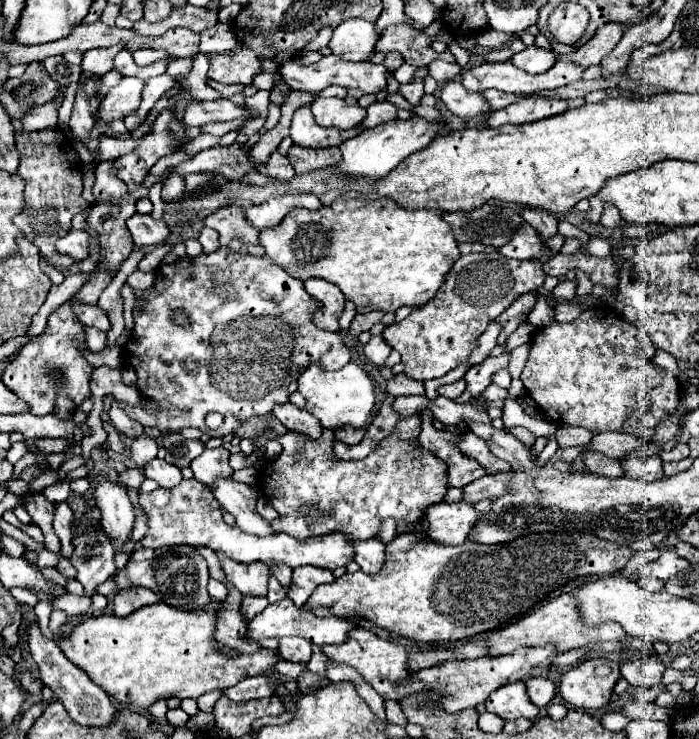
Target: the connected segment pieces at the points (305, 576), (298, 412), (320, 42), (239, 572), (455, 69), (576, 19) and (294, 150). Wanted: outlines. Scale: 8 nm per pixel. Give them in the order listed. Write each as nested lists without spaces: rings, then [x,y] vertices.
[[[298,566],[292,572],[292,582],[288,586],[288,598],[300,608],[308,602],[310,594],[320,584],[330,584],[330,582],[334,582],[334,576],[330,570],[322,570],[314,566]]]
[[[282,404],[282,406],[276,406],[272,410],[272,414],[288,428],[288,430],[294,430],[294,432],[302,432],[306,434],[310,440],[318,440],[322,436],[322,426],[320,422],[308,414],[304,408],[298,408],[294,404]]]
[[[330,26],[322,28],[322,30],[318,32],[316,40],[312,40],[312,42],[310,42],[310,46],[306,46],[306,50],[318,50],[318,48],[326,46],[326,44],[330,42],[330,36],[332,36],[332,28],[330,28]]]
[[[220,556],[222,570],[226,578],[244,594],[244,596],[266,596],[266,586],[270,578],[270,568],[264,562],[240,564],[226,556]]]
[[[434,60],[434,62],[430,64],[430,76],[436,78],[440,84],[454,80],[454,78],[460,74],[460,70],[462,70],[462,68],[460,68],[458,64],[448,64],[448,62],[444,62],[444,60]]]
[[[566,2],[556,8],[552,16],[552,26],[550,30],[554,32],[554,38],[562,44],[574,44],[586,30],[588,26],[588,12],[572,2]]]
[[[294,144],[288,150],[288,160],[294,166],[296,174],[306,174],[306,172],[312,172],[316,168],[334,166],[334,162],[338,162],[338,158],[340,158],[338,148],[312,150],[312,148],[302,148],[302,146]]]

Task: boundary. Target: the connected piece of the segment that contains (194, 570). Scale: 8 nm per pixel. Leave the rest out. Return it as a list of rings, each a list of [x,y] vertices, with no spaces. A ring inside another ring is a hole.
[[[166,546],[166,548],[140,548],[134,550],[126,570],[116,572],[114,580],[118,582],[118,590],[130,588],[134,586],[144,586],[154,590],[162,602],[166,602],[168,606],[174,608],[182,608],[182,610],[192,610],[192,608],[202,608],[206,606],[206,602],[210,602],[210,594],[206,590],[208,580],[210,580],[210,570],[206,560],[188,546]]]

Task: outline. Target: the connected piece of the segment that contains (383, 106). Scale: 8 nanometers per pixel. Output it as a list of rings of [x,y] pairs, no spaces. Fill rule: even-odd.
[[[382,100],[382,102],[376,102],[376,104],[372,104],[372,106],[368,106],[368,114],[366,114],[366,118],[362,120],[362,124],[360,124],[360,128],[362,130],[370,130],[370,128],[374,128],[374,126],[378,126],[378,124],[382,124],[382,122],[388,122],[388,120],[394,120],[396,118],[396,106],[394,104],[390,104],[388,100]]]

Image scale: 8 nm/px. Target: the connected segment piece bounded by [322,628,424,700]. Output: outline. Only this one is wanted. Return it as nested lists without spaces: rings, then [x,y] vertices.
[[[352,628],[350,636],[344,644],[340,646],[322,646],[322,652],[338,662],[338,664],[346,664],[356,668],[362,678],[384,698],[384,700],[400,700],[408,694],[416,694],[424,690],[424,684],[420,682],[412,682],[412,684],[402,684],[402,680],[410,674],[408,670],[404,670],[404,662],[408,658],[408,648],[394,642],[394,640],[382,640],[380,636],[376,636],[374,632],[366,630],[366,628]]]

